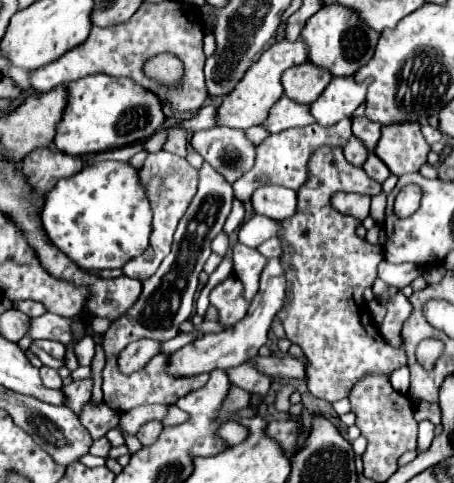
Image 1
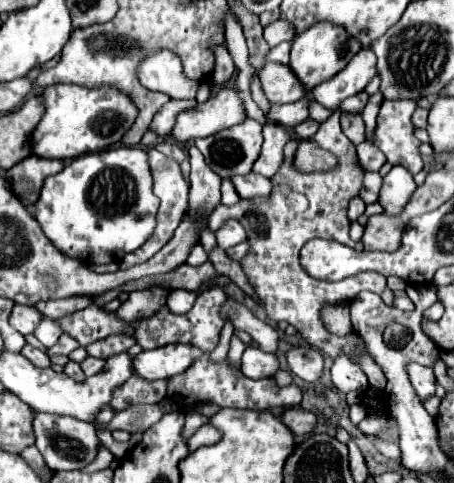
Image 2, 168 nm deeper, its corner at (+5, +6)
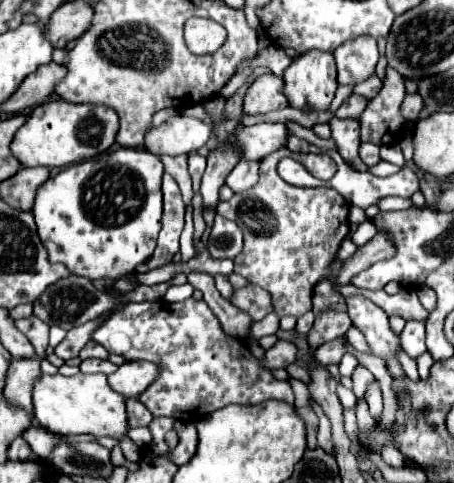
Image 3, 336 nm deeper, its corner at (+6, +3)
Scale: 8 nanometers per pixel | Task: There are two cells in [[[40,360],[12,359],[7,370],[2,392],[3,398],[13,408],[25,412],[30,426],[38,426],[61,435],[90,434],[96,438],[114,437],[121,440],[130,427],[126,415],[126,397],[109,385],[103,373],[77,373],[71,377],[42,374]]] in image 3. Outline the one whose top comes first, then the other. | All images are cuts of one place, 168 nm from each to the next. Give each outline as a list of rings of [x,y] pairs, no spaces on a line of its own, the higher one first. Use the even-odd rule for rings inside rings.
[[[12,359],[7,370],[6,381],[2,392],[3,398],[13,408],[25,412],[30,419],[30,426],[38,426],[34,417],[32,389],[35,379],[41,376],[40,360]]]
[[[77,373],[71,377],[41,374],[32,389],[34,417],[40,427],[61,435],[90,434],[96,438],[114,437],[121,440],[130,427],[126,415],[126,397],[109,385],[108,375],[103,373]]]

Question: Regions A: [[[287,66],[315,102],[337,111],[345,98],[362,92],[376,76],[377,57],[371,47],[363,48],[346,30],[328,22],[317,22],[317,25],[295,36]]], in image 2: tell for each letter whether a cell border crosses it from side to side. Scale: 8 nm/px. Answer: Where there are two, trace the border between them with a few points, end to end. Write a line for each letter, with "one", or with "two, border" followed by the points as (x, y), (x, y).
A: two, border (362, 47), (342, 69), (326, 81), (319, 83), (309, 93)

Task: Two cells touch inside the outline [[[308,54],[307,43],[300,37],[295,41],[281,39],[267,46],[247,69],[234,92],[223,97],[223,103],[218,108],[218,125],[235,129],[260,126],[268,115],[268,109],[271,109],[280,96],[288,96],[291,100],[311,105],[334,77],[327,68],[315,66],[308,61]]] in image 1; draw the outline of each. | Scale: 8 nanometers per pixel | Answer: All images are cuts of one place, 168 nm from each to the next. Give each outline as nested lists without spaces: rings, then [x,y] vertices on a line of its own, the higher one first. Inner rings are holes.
[[[300,37],[295,41],[284,39],[267,46],[253,64],[247,69],[246,75],[240,80],[231,95],[224,96],[218,108],[218,125],[235,129],[247,129],[260,126],[268,109],[284,96],[282,76],[288,68],[308,62],[309,49],[306,41]]]
[[[310,61],[288,68],[282,76],[284,96],[311,105],[334,77],[327,68],[315,66]]]

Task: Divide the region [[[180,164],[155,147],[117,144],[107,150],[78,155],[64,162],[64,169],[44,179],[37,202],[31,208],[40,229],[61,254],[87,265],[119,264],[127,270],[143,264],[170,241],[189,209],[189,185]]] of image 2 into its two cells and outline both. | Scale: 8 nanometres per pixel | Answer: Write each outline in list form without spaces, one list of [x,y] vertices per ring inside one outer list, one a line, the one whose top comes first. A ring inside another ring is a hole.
[[[117,144],[107,150],[78,155],[64,162],[64,169],[44,179],[37,202],[31,208],[40,229],[61,254],[87,265],[119,264],[152,236],[157,225],[159,199],[153,192],[153,176],[147,148]]]
[[[155,147],[147,148],[147,154],[149,156],[150,171],[153,176],[153,192],[159,199],[159,210],[157,212],[157,225],[152,236],[134,253],[126,254],[126,257],[119,263],[119,268],[127,270],[143,264],[153,258],[153,256],[163,248],[167,242],[170,241],[171,235],[174,235],[174,231],[178,228],[179,222],[183,220],[187,215],[189,209],[189,185],[186,182],[186,177],[183,176],[183,172],[180,169],[180,164],[166,156]]]

